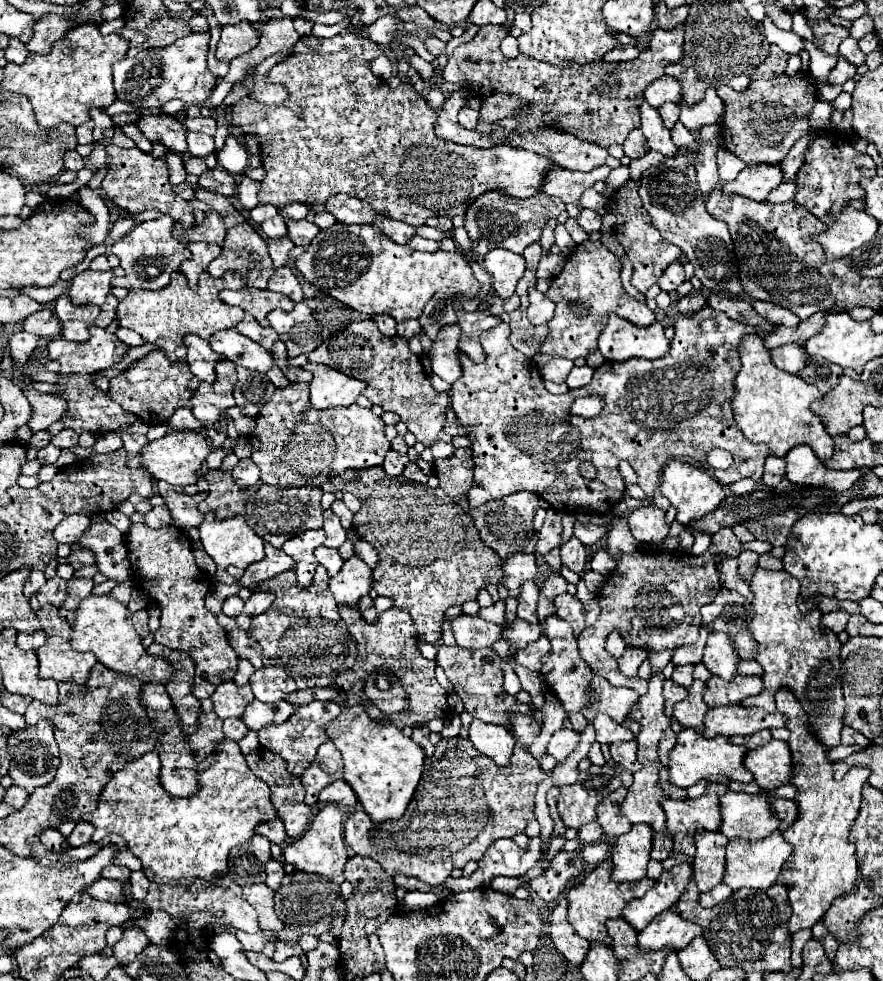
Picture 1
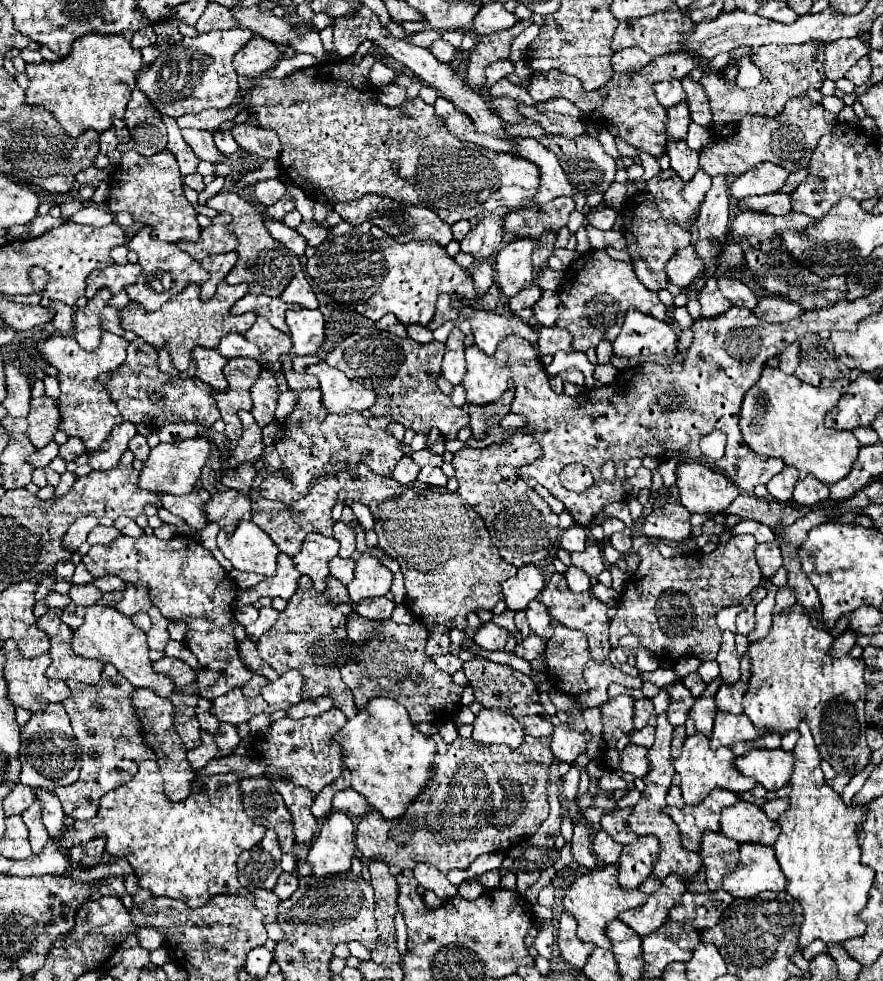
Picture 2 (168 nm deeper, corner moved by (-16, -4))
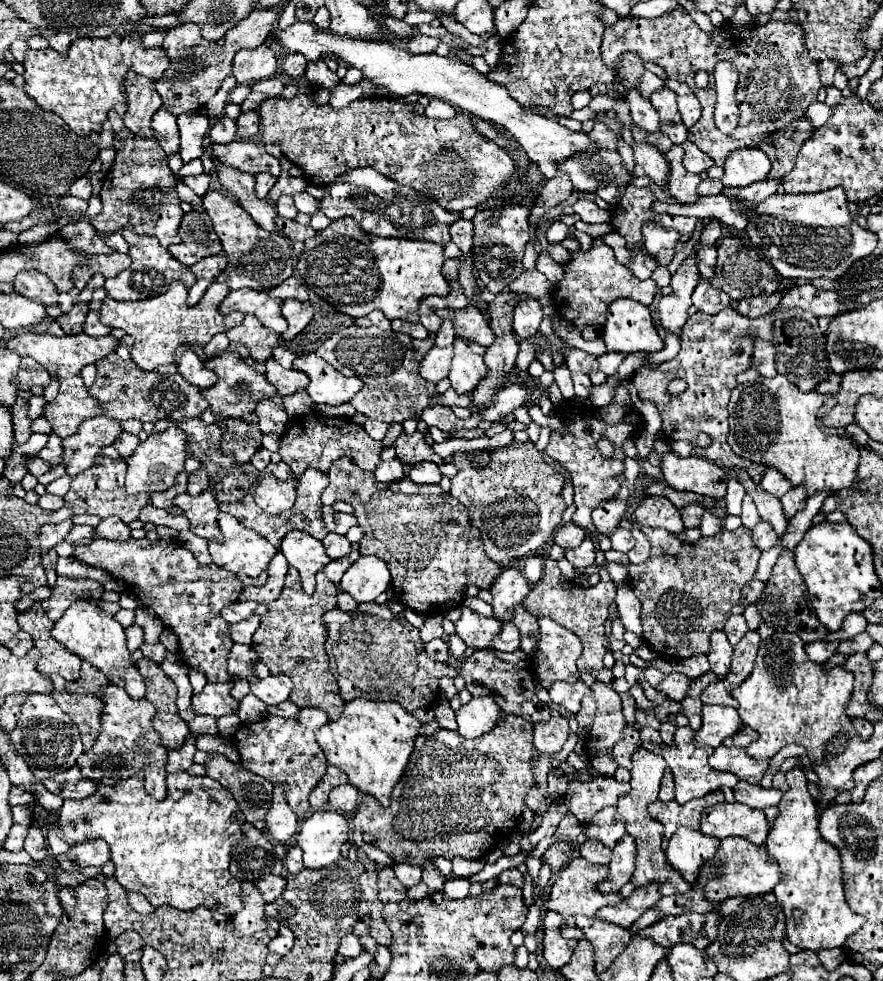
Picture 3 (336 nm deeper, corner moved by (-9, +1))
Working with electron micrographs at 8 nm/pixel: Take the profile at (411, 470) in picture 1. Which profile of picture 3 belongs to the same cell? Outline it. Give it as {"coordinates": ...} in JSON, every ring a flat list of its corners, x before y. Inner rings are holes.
{"coordinates":[[421,462,415,464,411,468,411,476,409,476,415,484,439,484,441,480,441,472,439,466,433,462]]}

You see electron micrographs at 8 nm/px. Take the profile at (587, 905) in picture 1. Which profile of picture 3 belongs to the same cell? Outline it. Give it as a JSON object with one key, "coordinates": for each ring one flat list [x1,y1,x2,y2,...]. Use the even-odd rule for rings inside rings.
{"coordinates":[[573,858,563,870,559,870,555,882,553,882,553,888,551,888,551,894,549,894,549,900,547,900,547,910,553,910,557,914,563,916,563,924,561,924,561,934,565,938,575,938,575,940,581,940,581,930,573,924,575,916,577,914,583,914,587,918,593,918,595,912,601,908,601,906,609,906,609,904,617,904,621,902,623,898,619,894,601,894,595,890,595,884,601,882,605,876,607,876,607,866,595,866,595,864,589,864,587,860,583,858]]}

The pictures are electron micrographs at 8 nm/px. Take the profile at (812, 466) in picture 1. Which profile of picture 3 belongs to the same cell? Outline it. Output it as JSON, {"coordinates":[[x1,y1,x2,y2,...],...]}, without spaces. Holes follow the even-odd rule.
{"coordinates":[[803,486,791,488,791,490,781,498,781,504,783,504,783,514,785,514,785,518,791,520,799,510,805,508,805,488,803,488]]}

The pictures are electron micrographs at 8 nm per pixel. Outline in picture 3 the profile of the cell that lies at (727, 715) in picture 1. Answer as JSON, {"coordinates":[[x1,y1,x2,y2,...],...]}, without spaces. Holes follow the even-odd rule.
{"coordinates":[[703,706,703,724,695,732,695,746,717,748,727,736,743,728,737,710,731,706]]}

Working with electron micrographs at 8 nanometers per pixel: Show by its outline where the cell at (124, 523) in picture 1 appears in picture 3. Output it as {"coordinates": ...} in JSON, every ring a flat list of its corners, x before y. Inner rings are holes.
{"coordinates":[[115,516,103,518,101,524,95,528,95,534,93,534,93,538,105,538,105,540,117,540,117,542,123,542,129,536,131,536,129,526]]}

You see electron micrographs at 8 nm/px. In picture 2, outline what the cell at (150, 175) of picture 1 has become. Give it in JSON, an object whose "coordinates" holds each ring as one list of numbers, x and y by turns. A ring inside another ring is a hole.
{"coordinates":[[136,151,122,153,122,161,110,179,110,199,108,211,128,211,140,225,152,227,152,233,160,241,198,241,202,227,196,219,196,209,186,201,182,189,182,175,178,171,178,161,168,151,160,151,152,157,142,157]]}

